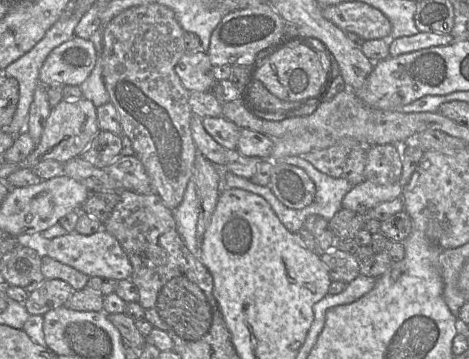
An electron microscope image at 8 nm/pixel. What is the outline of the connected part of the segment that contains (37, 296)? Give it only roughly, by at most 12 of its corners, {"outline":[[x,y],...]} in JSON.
{"outline":[[45,279],[24,303],[43,316],[64,306],[74,290],[60,279]]}

